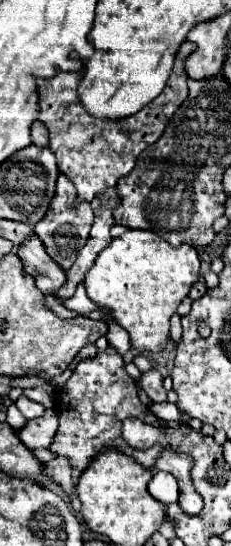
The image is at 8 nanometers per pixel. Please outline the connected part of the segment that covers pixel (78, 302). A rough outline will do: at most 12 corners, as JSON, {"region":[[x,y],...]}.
{"region":[[84,285],[78,287],[78,293],[64,301],[68,309],[78,313],[98,311],[90,299],[86,299]]}

